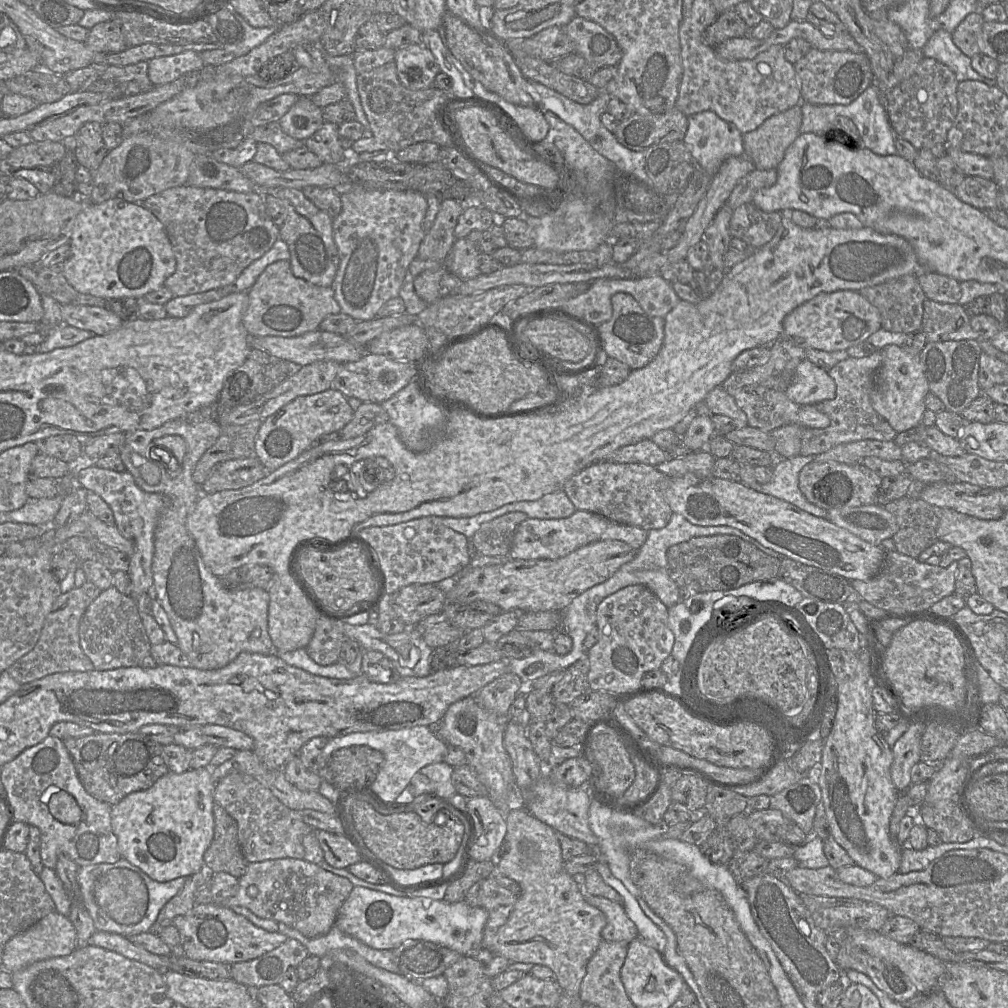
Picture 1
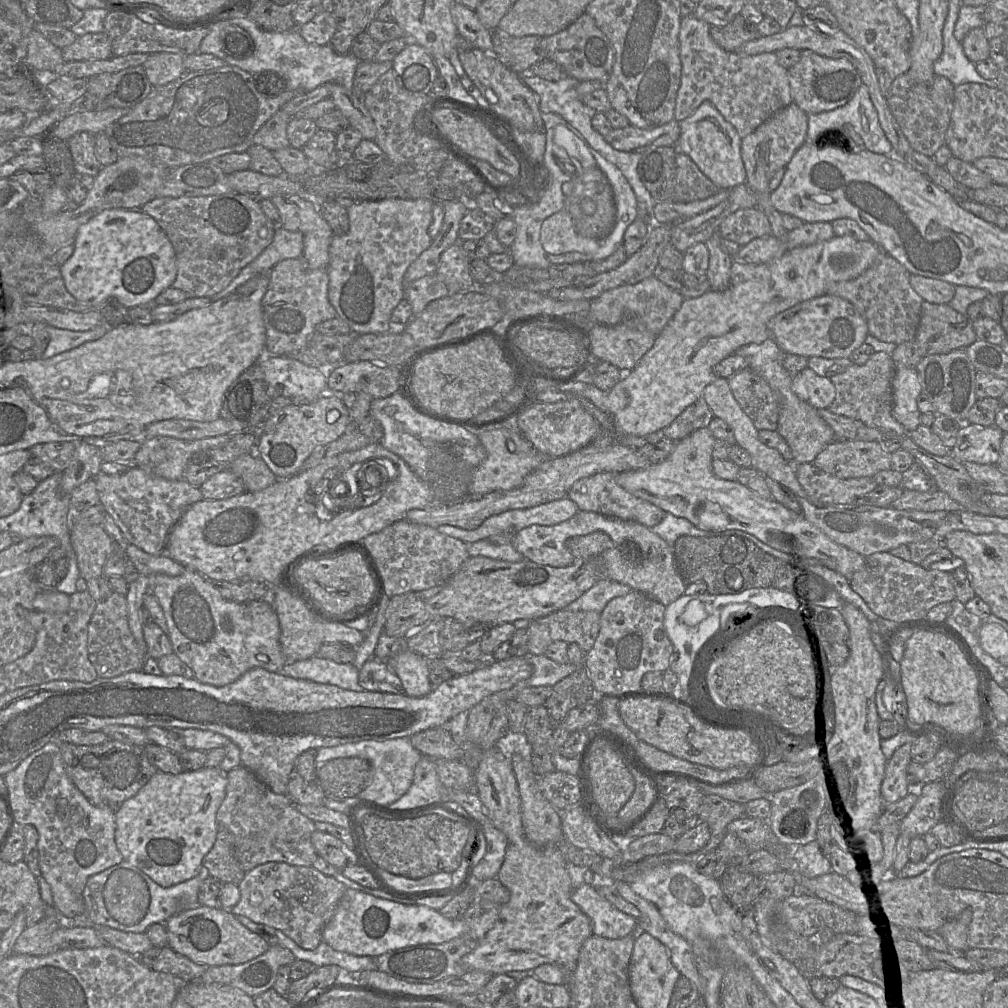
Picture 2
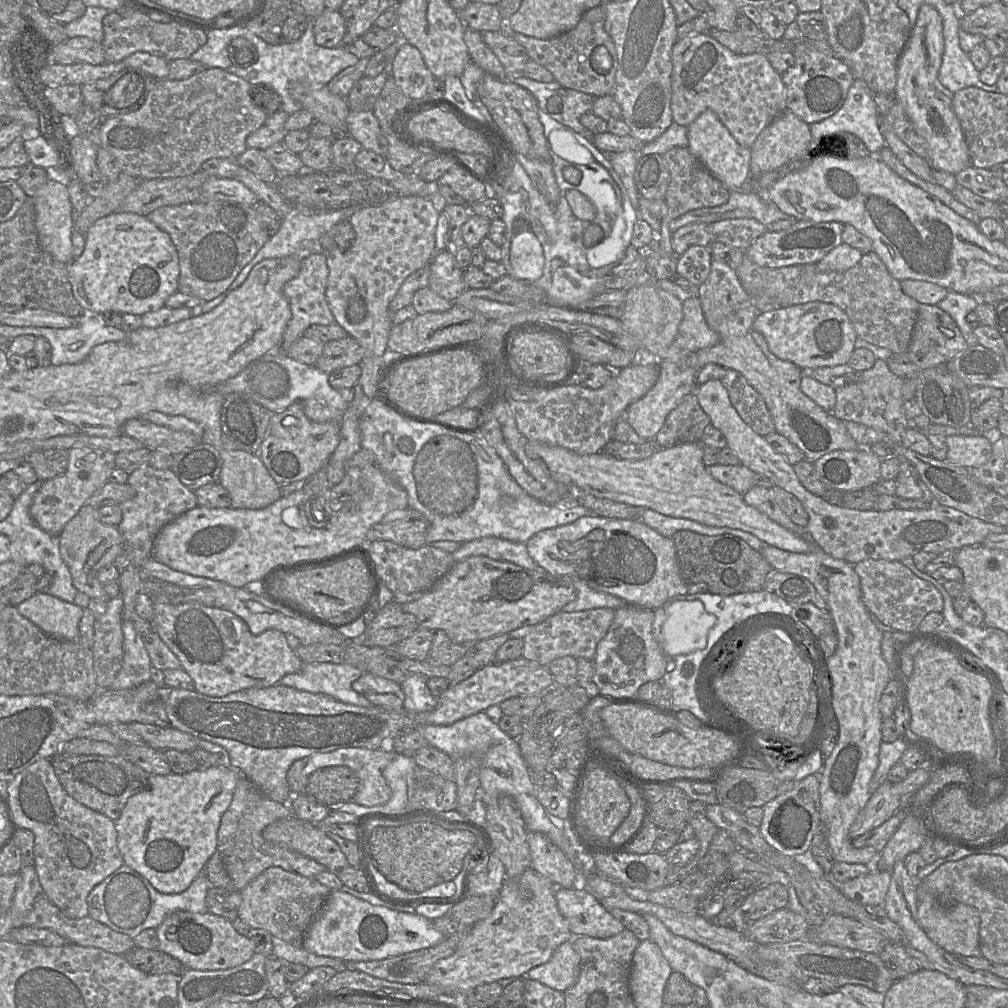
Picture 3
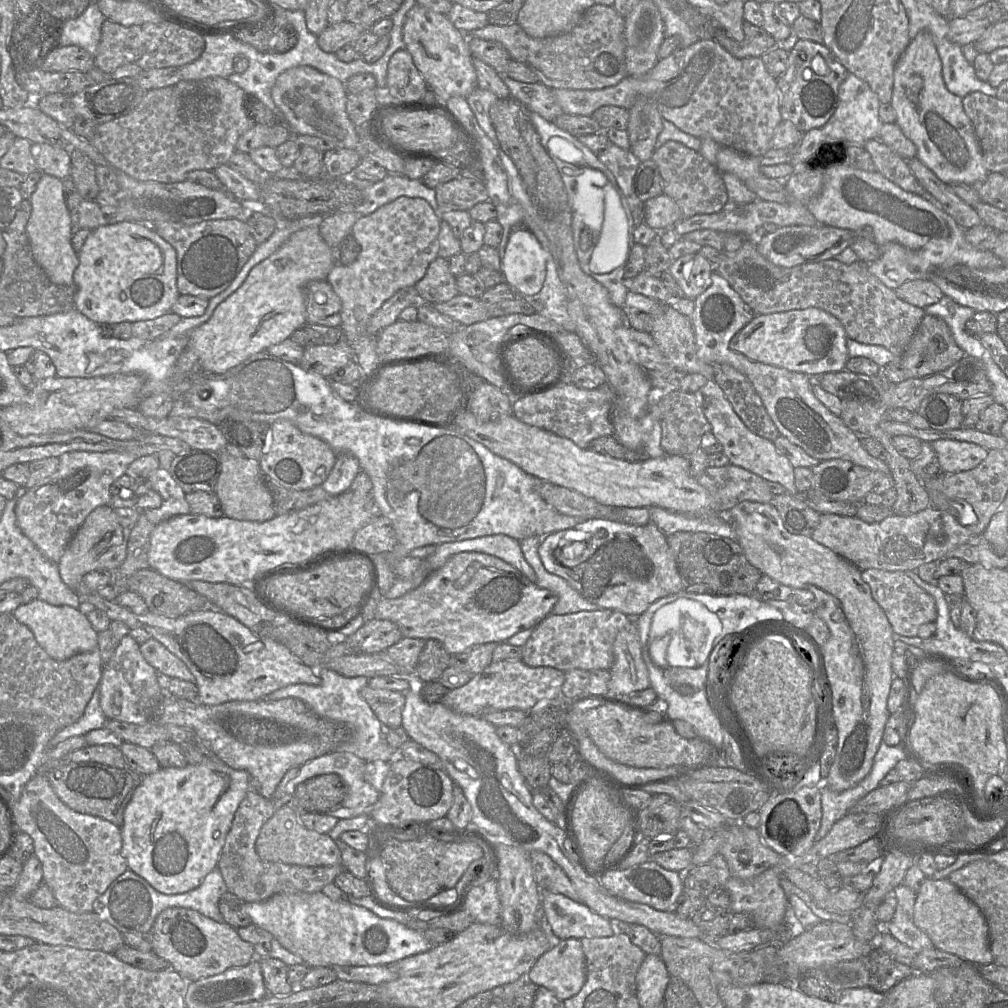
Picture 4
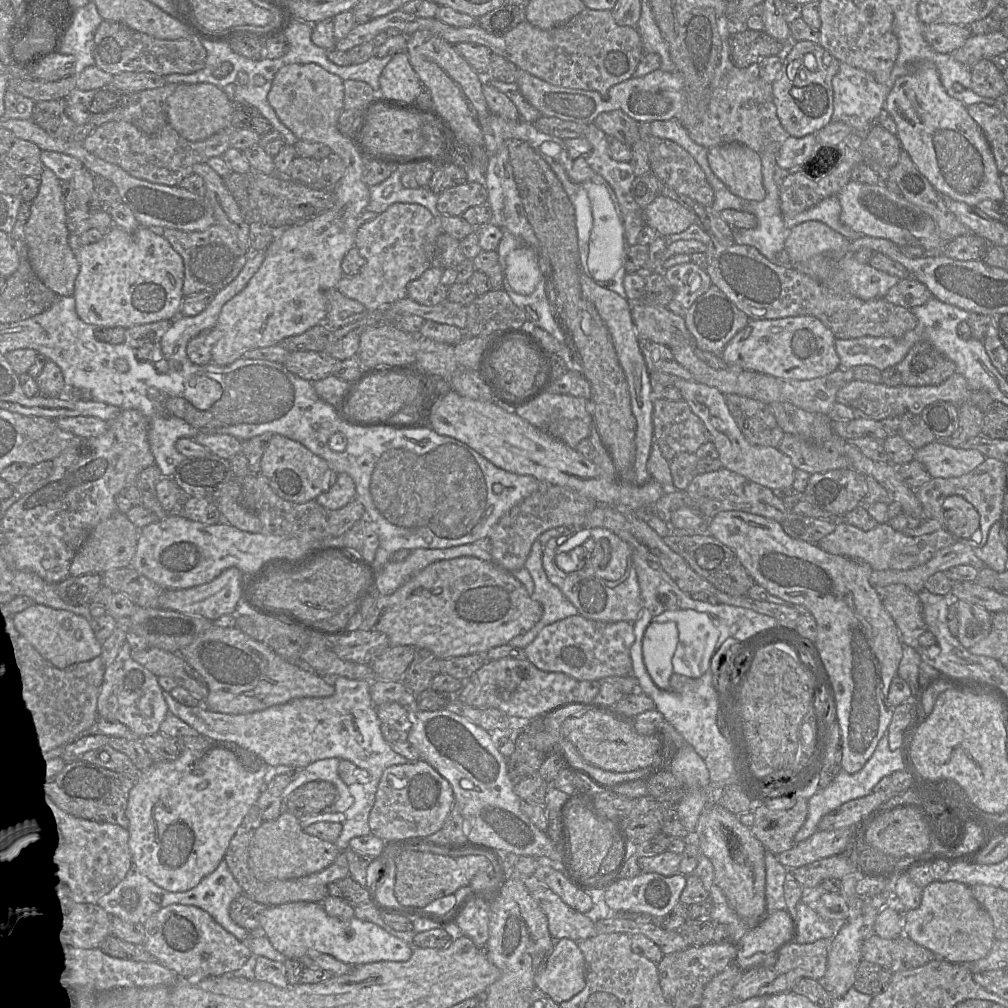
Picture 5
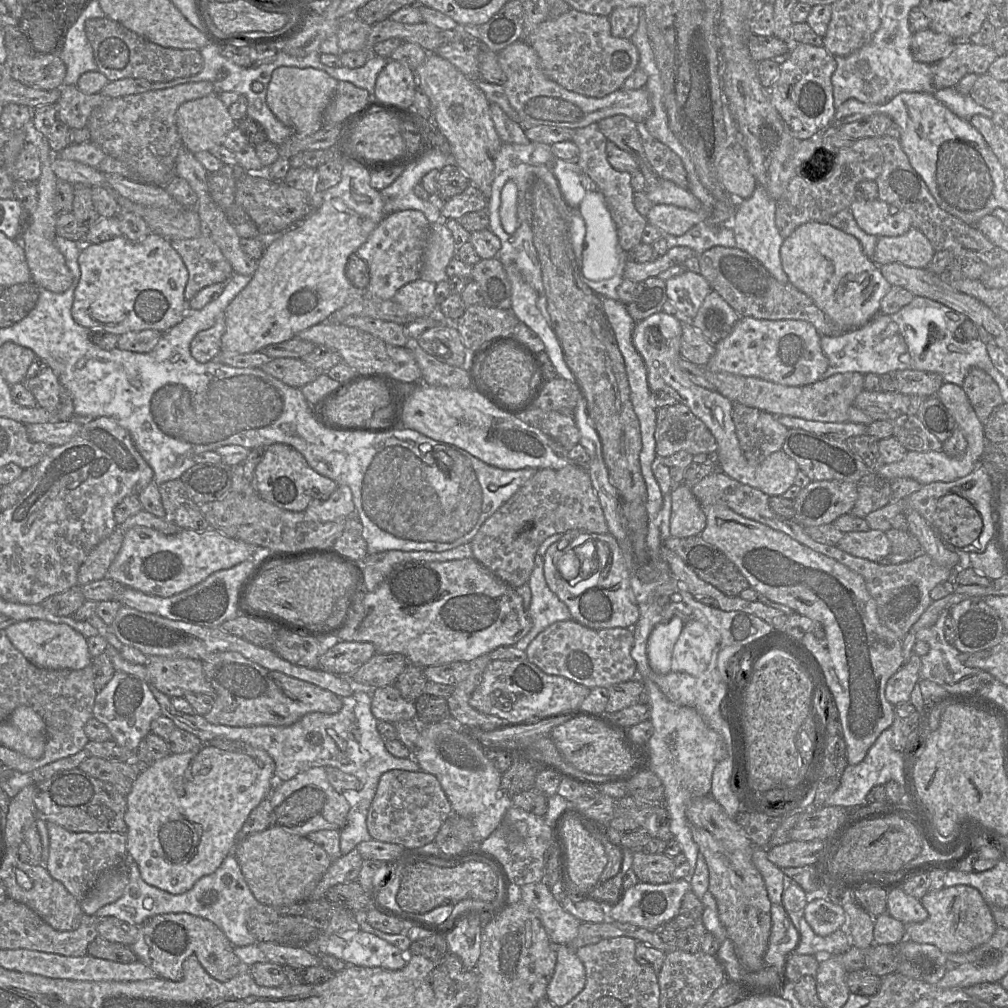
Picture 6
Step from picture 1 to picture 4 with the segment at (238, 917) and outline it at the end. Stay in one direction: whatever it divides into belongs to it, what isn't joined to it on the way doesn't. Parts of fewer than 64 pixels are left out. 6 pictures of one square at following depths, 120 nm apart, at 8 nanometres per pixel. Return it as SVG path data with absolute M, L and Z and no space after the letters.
M170 907L163 910L156 917L150 932L153 951L167 960L187 981L219 974L229 968L243 967L255 955L253 945L241 939L236 928L226 922L216 922L194 909Z

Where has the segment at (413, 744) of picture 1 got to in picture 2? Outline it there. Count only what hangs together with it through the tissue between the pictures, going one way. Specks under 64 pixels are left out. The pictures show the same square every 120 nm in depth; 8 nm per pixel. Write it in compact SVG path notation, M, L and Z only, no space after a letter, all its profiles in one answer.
M407 737L385 741L365 740L317 749L315 769L336 758L352 757L365 759L373 770L373 779L370 785L355 798L364 804L385 806L397 801L408 791L413 782L415 767L423 755L412 746Z

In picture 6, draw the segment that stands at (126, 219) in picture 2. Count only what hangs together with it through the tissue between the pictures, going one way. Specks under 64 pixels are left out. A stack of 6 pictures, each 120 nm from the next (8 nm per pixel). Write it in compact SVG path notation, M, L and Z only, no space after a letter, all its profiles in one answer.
M149 232L136 242L121 235L99 244L81 245L78 265L80 278L74 291L71 315L78 325L90 331L117 336L149 329L166 332L178 324L187 312L184 290L188 271L170 240L161 235Z

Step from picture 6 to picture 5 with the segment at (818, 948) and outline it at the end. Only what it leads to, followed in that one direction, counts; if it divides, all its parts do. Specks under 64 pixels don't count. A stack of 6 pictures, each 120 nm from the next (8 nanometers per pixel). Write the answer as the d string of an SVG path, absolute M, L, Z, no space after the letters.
M802 900L797 904L797 943L809 944L821 939L831 940L836 933L830 922L823 920L817 912Z

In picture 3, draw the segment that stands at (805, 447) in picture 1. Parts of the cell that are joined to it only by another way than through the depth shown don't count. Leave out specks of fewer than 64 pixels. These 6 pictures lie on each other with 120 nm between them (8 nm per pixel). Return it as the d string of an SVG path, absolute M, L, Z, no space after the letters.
M876 359L874 366L862 371L855 383L835 389L836 405L832 414L842 420L853 421L886 433L895 443L902 444L905 433L912 425L904 413L904 380L893 374L886 361Z

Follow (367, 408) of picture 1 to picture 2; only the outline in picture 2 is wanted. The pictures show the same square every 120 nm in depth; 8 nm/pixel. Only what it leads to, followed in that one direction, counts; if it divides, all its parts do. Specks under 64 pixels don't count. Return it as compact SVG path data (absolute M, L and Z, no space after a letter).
M372 415L366 416L360 423L351 421L343 435L338 439L319 446L303 463L298 473L313 468L325 458L337 456L343 452L350 452L366 447L370 444L380 443L383 438L383 427Z

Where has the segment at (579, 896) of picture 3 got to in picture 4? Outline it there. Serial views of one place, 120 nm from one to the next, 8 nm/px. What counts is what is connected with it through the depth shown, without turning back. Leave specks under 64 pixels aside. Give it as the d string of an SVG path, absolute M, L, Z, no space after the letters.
M542 891L541 901L545 921L558 939L610 937L618 932L616 924L581 901L552 891Z

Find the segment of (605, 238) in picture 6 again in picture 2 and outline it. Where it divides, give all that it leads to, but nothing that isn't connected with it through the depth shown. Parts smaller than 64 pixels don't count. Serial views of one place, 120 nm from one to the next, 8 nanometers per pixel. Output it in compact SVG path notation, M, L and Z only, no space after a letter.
M562 209L559 212L551 215L543 222L540 231L540 242L543 249L546 252L554 255L571 252L571 251L592 253L600 248L599 249L600 252L598 252L597 254L587 255L587 256L593 256L594 261L603 260L609 257L618 248L618 246L621 246L618 245L618 243L614 243L614 241L598 244L598 240L586 238L579 235L576 232L572 222L572 218L566 209Z

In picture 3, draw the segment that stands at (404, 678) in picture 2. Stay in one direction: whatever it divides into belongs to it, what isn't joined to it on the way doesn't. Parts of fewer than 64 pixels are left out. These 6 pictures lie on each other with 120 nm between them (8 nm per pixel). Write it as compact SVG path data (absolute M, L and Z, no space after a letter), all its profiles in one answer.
M408 673L401 683L405 694L403 710L405 713L420 713L433 710L437 705L435 698L427 687L427 678Z

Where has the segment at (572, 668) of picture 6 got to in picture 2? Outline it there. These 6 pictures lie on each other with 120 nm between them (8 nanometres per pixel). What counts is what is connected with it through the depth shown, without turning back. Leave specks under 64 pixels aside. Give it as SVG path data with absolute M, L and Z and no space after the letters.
M561 609L546 616L532 619L528 630L528 651L534 655L544 655L546 648L554 641L577 643L585 652L589 652L600 630L601 614L596 611L570 611Z

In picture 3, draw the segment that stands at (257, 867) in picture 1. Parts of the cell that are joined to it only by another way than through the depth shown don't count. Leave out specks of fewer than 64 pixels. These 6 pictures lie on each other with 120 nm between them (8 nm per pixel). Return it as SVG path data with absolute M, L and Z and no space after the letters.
M270 867L239 892L242 897L241 905L237 909L239 919L253 928L265 929L273 936L302 947L310 925L332 890L315 878L280 867Z

